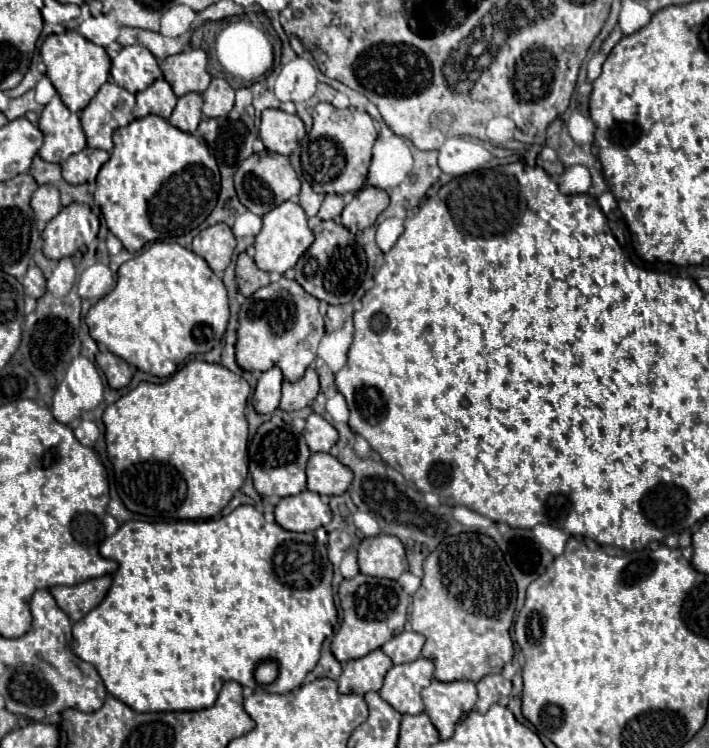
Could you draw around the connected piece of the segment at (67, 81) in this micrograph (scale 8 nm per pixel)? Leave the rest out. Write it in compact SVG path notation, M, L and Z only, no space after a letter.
M66 30L62 34L50 34L44 40L40 54L46 64L46 76L58 90L62 102L72 112L80 112L82 108L86 108L86 104L92 100L92 96L110 78L110 58L108 58L106 50L102 46L82 38L74 30Z

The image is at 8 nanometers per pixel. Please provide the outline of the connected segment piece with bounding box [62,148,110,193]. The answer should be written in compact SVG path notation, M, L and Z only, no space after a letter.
M84 148L62 164L62 176L68 184L88 184L89 191L93 193L97 174L109 157L109 153L104 150Z

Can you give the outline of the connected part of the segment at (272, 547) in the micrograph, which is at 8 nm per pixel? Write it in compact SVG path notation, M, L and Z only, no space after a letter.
M246 504L238 506L234 512L230 512L228 516L222 516L218 520L176 520L176 522L130 520L130 522L124 522L114 536L104 540L104 544L100 546L100 554L104 558L116 560L120 566L118 566L118 572L114 576L114 582L112 582L106 598L92 612L88 612L82 620L78 620L73 625L70 648L80 660L90 662L98 670L100 678L106 684L106 690L114 698L122 700L136 712L176 712L176 710L210 708L216 702L222 684L228 680L234 680L248 688L258 688L258 684L254 680L254 670L260 662L268 662L268 660L274 660L278 664L280 672L272 684L264 686L264 690L270 694L292 692L294 688L298 688L304 682L306 674L310 670L314 670L316 662L320 660L320 646L324 642L324 638L334 632L334 626L338 622L334 596L332 596L332 574L334 572L332 572L332 562L328 560L326 546L318 544L316 538L312 536L312 532L304 532L304 534L288 532L282 526L278 526L276 522L272 522L272 524L266 522L264 514L258 512L254 506L246 506Z

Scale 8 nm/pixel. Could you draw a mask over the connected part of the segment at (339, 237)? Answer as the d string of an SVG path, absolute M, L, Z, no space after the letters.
M320 222L314 228L314 244L300 256L294 266L296 282L314 298L328 304L346 304L356 294L358 286L366 274L366 254L360 244L356 244L354 236L336 222Z

